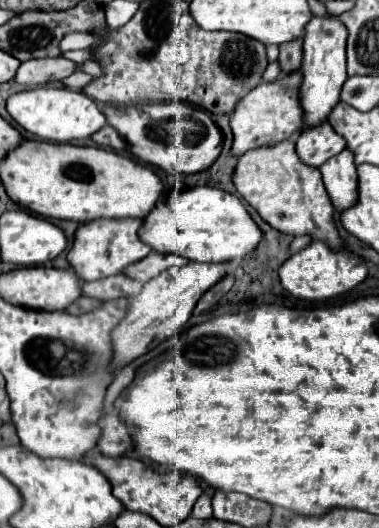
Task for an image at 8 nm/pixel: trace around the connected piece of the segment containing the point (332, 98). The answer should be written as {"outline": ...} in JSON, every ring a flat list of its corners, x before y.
{"outline":[[312,18,306,28,304,56,302,56,302,84,300,84,300,104,304,112,304,128,320,126,328,120,330,108,340,102,340,90,346,82,346,28,334,18]]}

